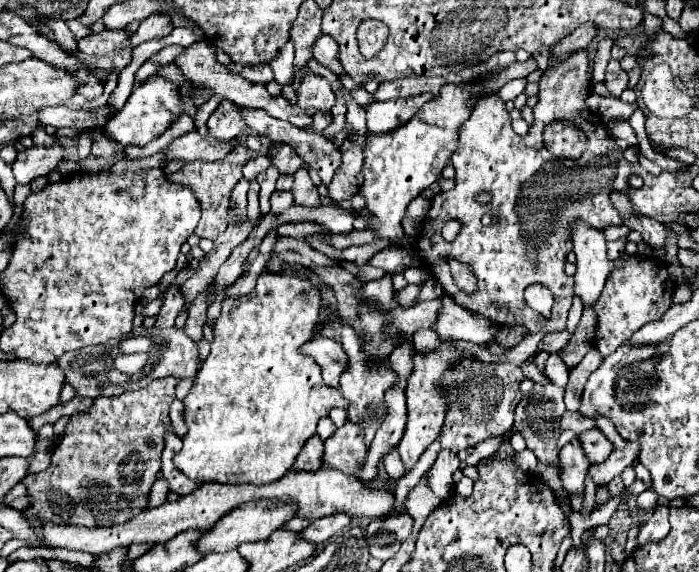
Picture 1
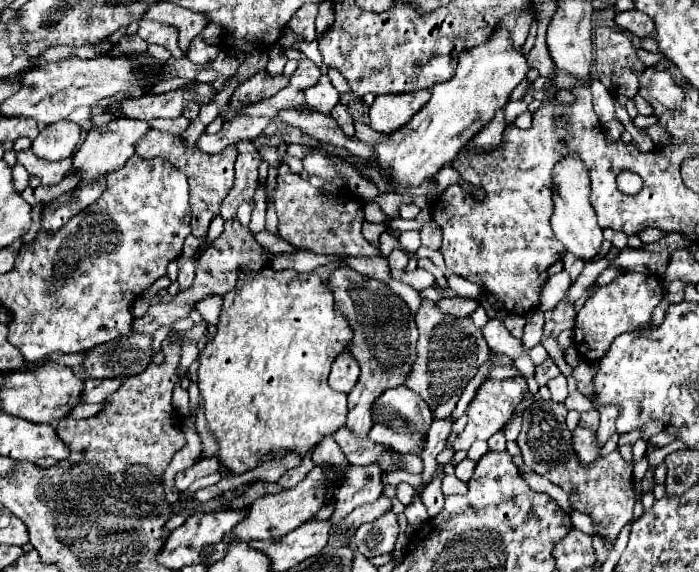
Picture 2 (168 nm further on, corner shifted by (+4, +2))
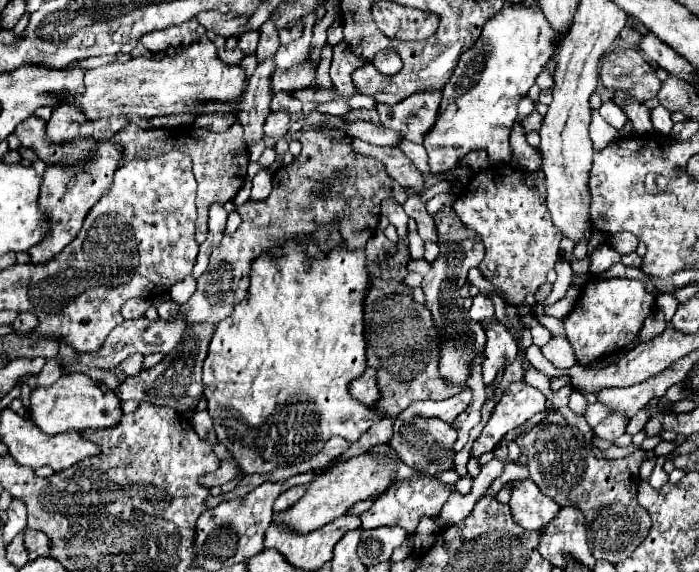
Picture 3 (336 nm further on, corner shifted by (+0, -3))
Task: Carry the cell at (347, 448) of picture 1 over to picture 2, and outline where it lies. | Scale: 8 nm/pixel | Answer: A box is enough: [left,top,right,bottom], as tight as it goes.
[328,268,418,438]

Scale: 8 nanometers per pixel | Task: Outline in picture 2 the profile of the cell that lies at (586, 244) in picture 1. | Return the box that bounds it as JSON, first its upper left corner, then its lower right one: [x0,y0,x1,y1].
[552,156,602,264]

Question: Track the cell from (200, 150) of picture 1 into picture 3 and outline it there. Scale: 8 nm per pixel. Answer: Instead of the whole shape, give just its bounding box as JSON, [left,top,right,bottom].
[264,113,290,139]

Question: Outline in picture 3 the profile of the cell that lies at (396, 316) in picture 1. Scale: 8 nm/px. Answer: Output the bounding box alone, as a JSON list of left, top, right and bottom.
[470,295,494,321]

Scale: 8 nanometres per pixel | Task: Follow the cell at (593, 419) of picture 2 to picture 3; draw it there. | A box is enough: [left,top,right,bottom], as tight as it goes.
[594,413,628,441]

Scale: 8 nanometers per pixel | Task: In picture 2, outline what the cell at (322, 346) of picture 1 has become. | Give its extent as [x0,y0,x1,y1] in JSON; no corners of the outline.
[328,352,360,394]

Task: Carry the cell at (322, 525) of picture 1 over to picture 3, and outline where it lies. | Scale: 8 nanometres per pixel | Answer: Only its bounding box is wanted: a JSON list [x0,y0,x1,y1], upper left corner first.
[362,475,452,533]

